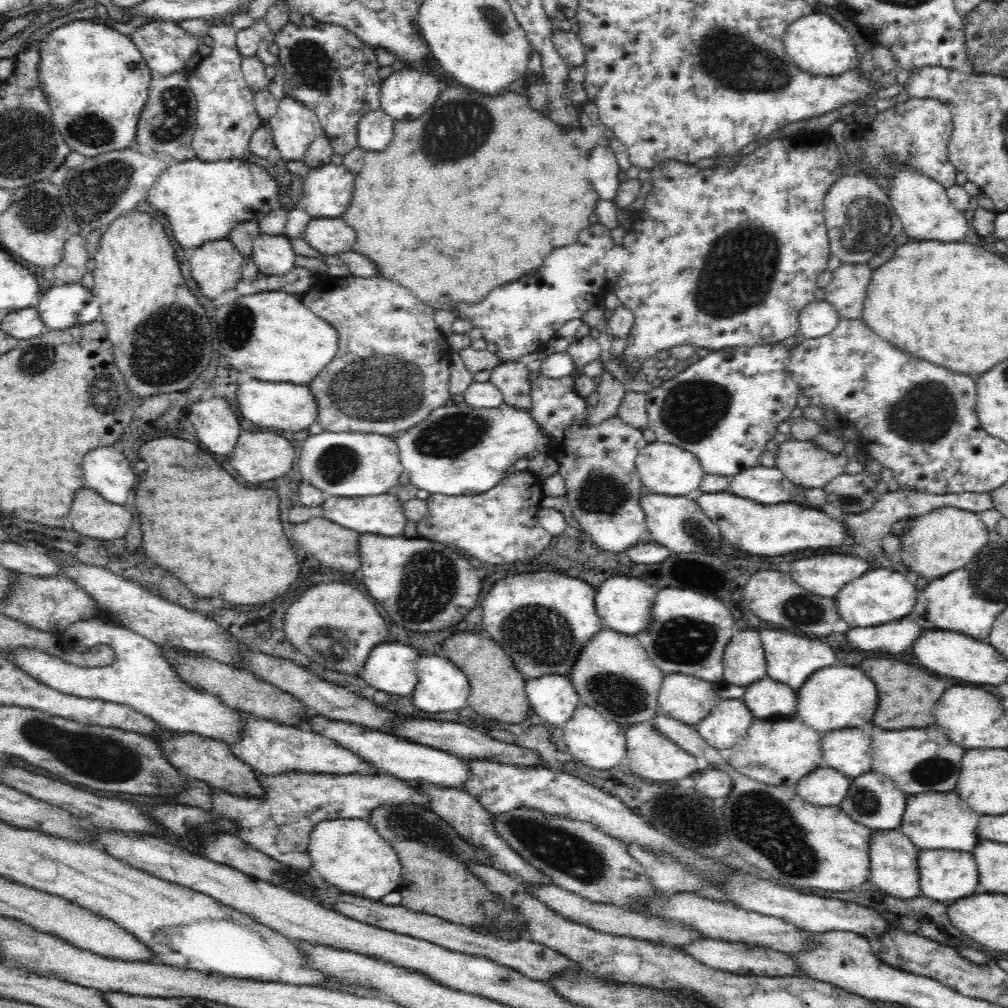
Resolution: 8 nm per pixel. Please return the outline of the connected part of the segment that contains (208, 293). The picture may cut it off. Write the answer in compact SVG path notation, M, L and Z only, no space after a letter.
M227 238L206 242L190 256L192 278L200 292L213 301L225 292L236 290L241 280L243 259Z

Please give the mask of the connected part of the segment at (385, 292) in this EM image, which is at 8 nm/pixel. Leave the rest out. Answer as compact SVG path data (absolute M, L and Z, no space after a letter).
M352 273L345 277L328 277L325 275L319 276L317 283L303 293L301 301L306 308L312 310L315 315L318 315L318 318L322 318L322 320L330 323L330 325L334 326L334 329L338 330L338 350L334 360L330 360L330 364L312 382L307 384L310 393L314 394L314 399L316 399L318 414L315 424L320 424L324 430L336 430L336 432L346 430L346 432L366 432L366 434L368 432L376 432L376 434L388 436L388 434L394 434L394 432L408 430L408 428L416 426L433 410L444 406L444 402L451 396L448 393L449 368L446 363L452 350L449 347L447 337L438 331L436 323L434 323L435 310L424 306L424 303L420 302L416 295L410 294L406 288L398 286L392 280L384 280L380 276L362 278L352 275Z

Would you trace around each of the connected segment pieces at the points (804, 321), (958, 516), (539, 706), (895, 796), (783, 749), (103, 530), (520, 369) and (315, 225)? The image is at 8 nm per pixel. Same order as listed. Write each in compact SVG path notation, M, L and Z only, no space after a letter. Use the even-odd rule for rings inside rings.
M816 300L800 311L798 333L806 339L820 338L834 330L838 320L839 314L834 305L826 300Z
M950 506L910 519L898 537L902 568L914 568L915 574L926 578L940 578L966 566L986 546L988 529L979 514Z
M549 674L525 681L528 705L544 722L562 728L578 708L578 693L568 677Z
M868 772L851 779L850 788L839 804L854 822L871 830L894 830L899 828L906 806L907 795L902 792L890 777L878 772Z
M798 716L778 722L764 722L753 717L746 734L730 748L727 761L739 774L758 782L770 786L796 785L819 767L822 735L813 728L806 728Z
M85 486L75 492L69 518L74 531L82 536L114 540L130 530L132 516L124 505L112 504Z
M522 361L496 364L488 376L490 384L502 393L504 403L530 410L530 371Z
M341 217L310 218L302 238L321 255L350 251L350 246L356 240L354 230Z

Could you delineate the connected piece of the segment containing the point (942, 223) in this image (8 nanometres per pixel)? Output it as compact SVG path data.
M904 165L893 178L894 184L888 192L889 199L909 239L960 242L968 236L965 213L956 209L942 185L908 165Z

